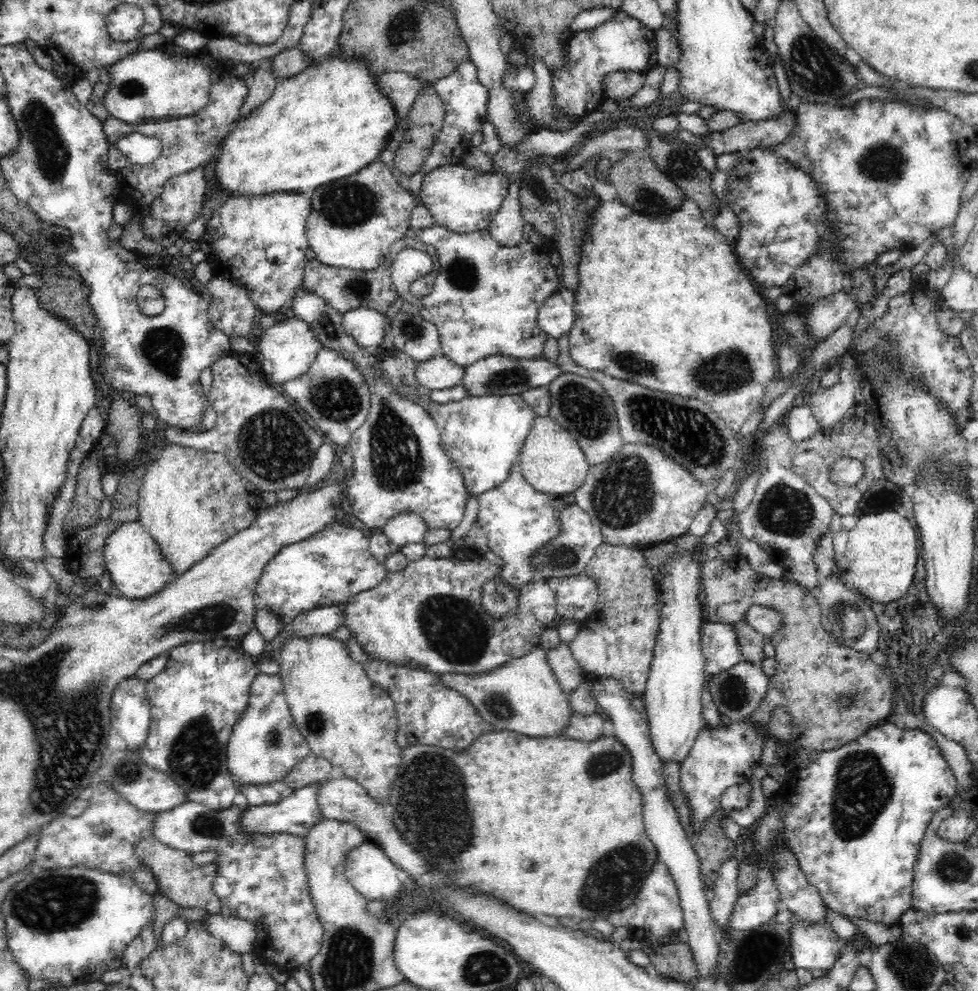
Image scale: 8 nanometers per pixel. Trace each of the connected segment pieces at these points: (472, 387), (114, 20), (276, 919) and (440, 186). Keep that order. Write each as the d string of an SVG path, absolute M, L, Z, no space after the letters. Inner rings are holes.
M544 355L528 357L490 356L480 359L470 366L465 366L465 376L462 385L466 387L468 398L474 396L505 396L521 395L526 389L549 384L562 374L562 370L555 362L546 359Z
M122 3L113 8L105 18L108 34L118 42L130 42L138 37L144 24L144 11L133 4Z
M186 800L184 804L158 813L150 831L159 842L191 855L214 849L218 861L214 893L223 905L229 906L232 915L257 926L258 936L251 952L258 954L268 964L284 967L287 972L291 972L300 965L308 965L310 959L318 954L324 936L324 927L318 921L318 911L309 892L309 878L305 869L305 839L286 833L242 835L239 832L239 820L244 810L246 808L237 808L234 805L228 809L212 809Z
M449 164L426 173L421 185L417 202L428 208L435 224L452 232L467 233L489 228L491 218L507 196L510 181L498 172L483 173L466 165Z

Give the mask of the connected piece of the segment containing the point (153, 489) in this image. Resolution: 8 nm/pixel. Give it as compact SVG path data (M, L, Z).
M166 444L160 450L158 460L146 466L144 482L140 482L138 494L139 521L157 541L162 555L174 567L176 576L193 567L235 532L250 526L261 509L261 490L239 474L226 455L178 444Z

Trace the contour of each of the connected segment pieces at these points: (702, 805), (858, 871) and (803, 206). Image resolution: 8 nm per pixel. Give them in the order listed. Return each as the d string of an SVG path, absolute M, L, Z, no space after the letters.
M730 720L727 727L721 723L718 727L704 727L700 731L690 754L681 762L680 776L682 795L693 808L694 832L700 832L708 818L716 814L716 810L721 807L721 796L726 788L753 779L753 773L761 762L764 744L764 733L751 721Z
M890 718L880 722L880 726L870 727L865 733L857 736L856 740L840 745L840 748L814 752L809 756L807 767L803 770L799 769L799 771L796 772L796 776L792 775L782 785L783 796L786 797L782 821L785 840L791 845L792 851L796 853L806 879L812 887L816 888L827 908L831 911L847 918L863 918L887 927L898 924L900 916L905 914L908 908L911 908L912 882L914 882L913 866L917 859L919 844L923 839L923 832L927 829L934 814L954 800L958 788L958 782L950 770L948 762L944 760L940 746L936 744L936 740L928 732L924 732L924 730L900 730L894 726L894 721Z
M769 147L742 152L739 163L728 173L724 205L740 221L734 253L757 283L768 289L785 286L796 268L808 260L806 252L814 248L818 228L822 228L815 184L810 184L799 168L775 156Z

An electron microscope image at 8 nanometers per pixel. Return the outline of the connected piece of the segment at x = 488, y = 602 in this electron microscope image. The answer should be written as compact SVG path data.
M490 578L482 588L482 607L492 616L506 616L514 612L517 588L504 582L502 578Z

